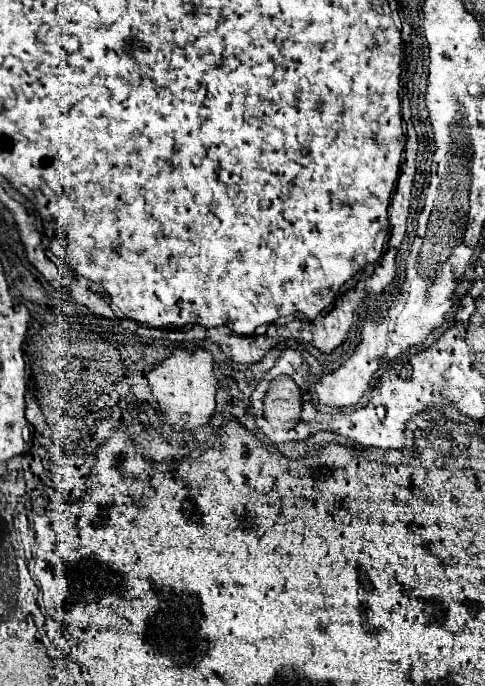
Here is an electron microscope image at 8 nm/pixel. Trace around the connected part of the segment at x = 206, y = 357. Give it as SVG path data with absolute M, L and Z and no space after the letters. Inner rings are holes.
M175 347L171 355L159 363L159 367L147 373L147 383L151 387L151 395L157 401L165 421L173 429L185 431L185 429L197 429L209 423L215 411L215 395L219 385L219 379L215 377L215 361L209 351L205 349L185 351L181 347Z

